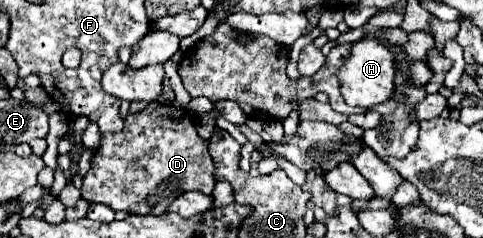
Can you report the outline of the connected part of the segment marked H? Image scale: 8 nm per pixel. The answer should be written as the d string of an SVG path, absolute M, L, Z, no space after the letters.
M364 38L352 44L350 56L336 76L340 80L340 92L348 106L368 108L386 102L390 100L390 90L394 88L394 54L382 42L374 38Z

